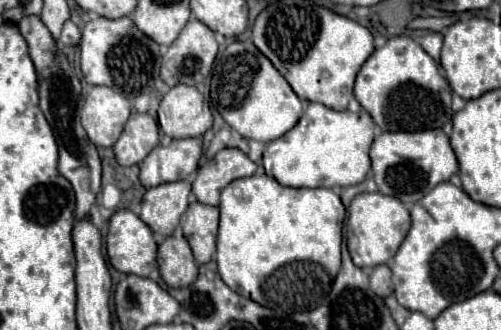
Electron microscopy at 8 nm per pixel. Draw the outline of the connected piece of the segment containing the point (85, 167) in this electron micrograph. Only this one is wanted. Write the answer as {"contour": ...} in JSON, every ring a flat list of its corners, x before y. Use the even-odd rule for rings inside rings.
{"contour":[[24,16,18,22,18,28,22,36,26,38,30,46,30,56,36,64,38,72,38,90,40,90,40,108,50,122,58,150,60,150,60,162,58,172,70,180,74,192,76,192,76,220,90,218,92,204,96,204,98,192,100,192,100,156,96,146,88,140,82,124,80,124,80,110,82,110,82,96,80,96,80,80,76,78,72,66,66,60,66,54,60,52,56,42,52,40,50,32,42,24,40,16]]}

